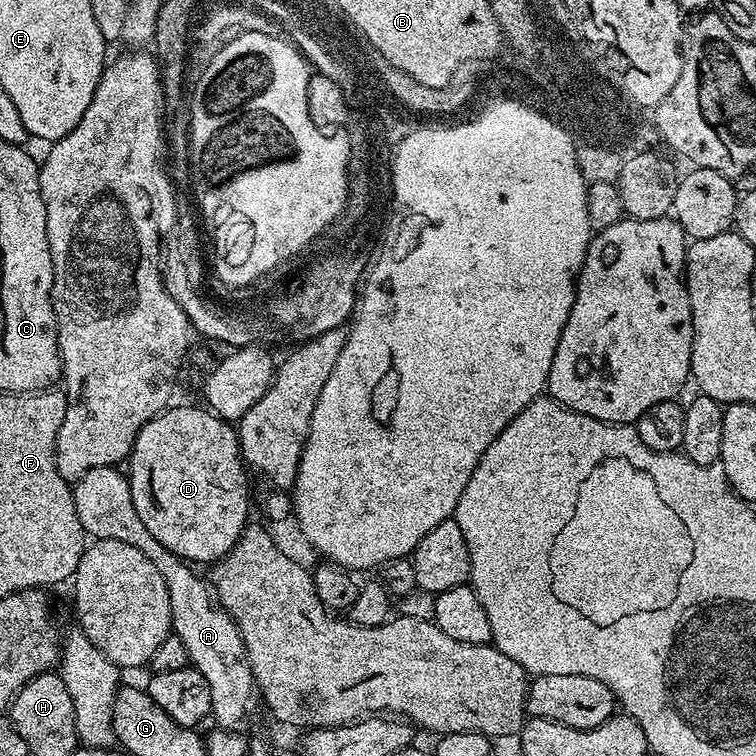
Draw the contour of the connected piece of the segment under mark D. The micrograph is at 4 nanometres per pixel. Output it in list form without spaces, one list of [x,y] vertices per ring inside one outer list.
[[[169,406],[138,430],[138,438],[126,464],[130,494],[134,494],[134,510],[146,525],[146,530],[174,554],[193,565],[205,566],[221,560],[238,542],[248,516],[248,476],[240,454],[237,429],[227,420],[209,410]]]

